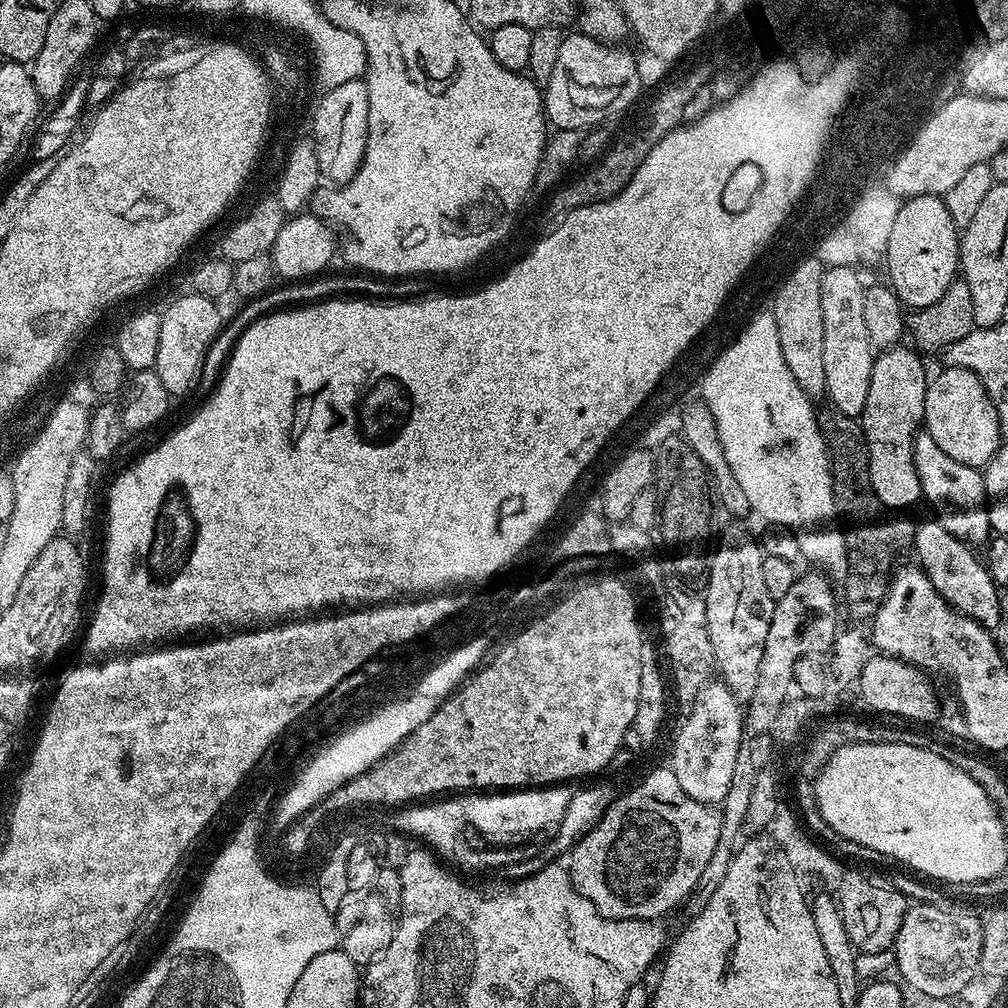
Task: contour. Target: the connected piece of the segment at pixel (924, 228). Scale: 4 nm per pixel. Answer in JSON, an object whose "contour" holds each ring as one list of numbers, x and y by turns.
{"contour":[[913,196,905,199,894,219,889,244,883,254,888,260,887,283,900,303,919,310,938,302,957,279,960,267,960,236,950,210,938,196]]}

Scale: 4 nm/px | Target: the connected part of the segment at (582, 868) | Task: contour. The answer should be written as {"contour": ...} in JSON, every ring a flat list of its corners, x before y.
{"contour":[[671,767,656,768,641,784,628,793,617,795,600,821,576,841,566,856,568,877,572,885,606,918,615,920,660,920,672,912,704,876,708,863,716,856,720,835,724,832,724,816,714,804,692,800]]}

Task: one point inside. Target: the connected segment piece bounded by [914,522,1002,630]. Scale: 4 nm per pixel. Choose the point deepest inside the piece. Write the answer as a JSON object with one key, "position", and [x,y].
{"position":[963,581]}

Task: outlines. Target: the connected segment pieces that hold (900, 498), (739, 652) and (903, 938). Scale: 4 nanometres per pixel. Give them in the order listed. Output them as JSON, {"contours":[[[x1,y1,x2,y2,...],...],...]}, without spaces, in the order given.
{"contours":[[[897,346,881,351,872,361,870,390,866,393,866,406,859,422,864,428,864,440,868,444,868,473,876,499,883,502,888,510,908,510,911,504,921,503,922,493,918,470,914,466,914,442,916,433,924,423,926,390,930,372,924,369,921,353,911,347]],[[730,526,717,541,704,580,706,590,702,595,713,665,722,682,734,694,734,700,742,706,749,704,754,695,764,644,776,606,763,580,764,557,761,545,757,541,755,543,744,529]],[[913,903,902,918,894,945,899,979,905,985,908,983,913,993,921,992,936,1000,958,995,971,982,972,975,977,975,983,933,984,925,979,915,939,908,936,904]]]}

